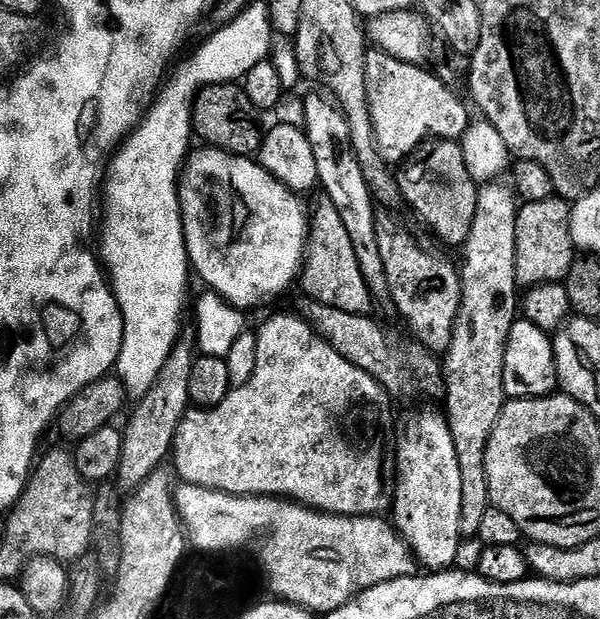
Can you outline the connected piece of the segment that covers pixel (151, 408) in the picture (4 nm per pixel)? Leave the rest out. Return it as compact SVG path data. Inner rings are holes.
M181 338L176 348L170 353L162 373L156 378L156 384L147 394L139 398L137 403L140 404L129 417L128 424L123 424L124 441L120 458L123 475L132 477L135 474L141 474L143 478L148 478L161 468L159 465L163 459L169 458L172 445L176 440L176 429L183 421L185 412L190 409L188 382L190 381L190 369L198 357L197 347L195 338Z

